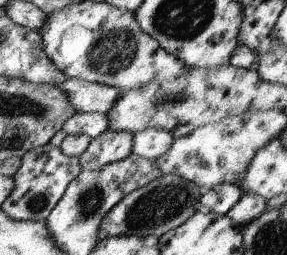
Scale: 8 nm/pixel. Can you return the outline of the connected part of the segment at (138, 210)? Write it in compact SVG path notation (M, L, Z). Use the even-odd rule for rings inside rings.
M162 174L159 178L147 182L143 188L132 190L101 218L99 236L155 236L166 237L168 233L182 225L195 213L195 204L203 189L197 188L193 182L187 182L175 174Z

